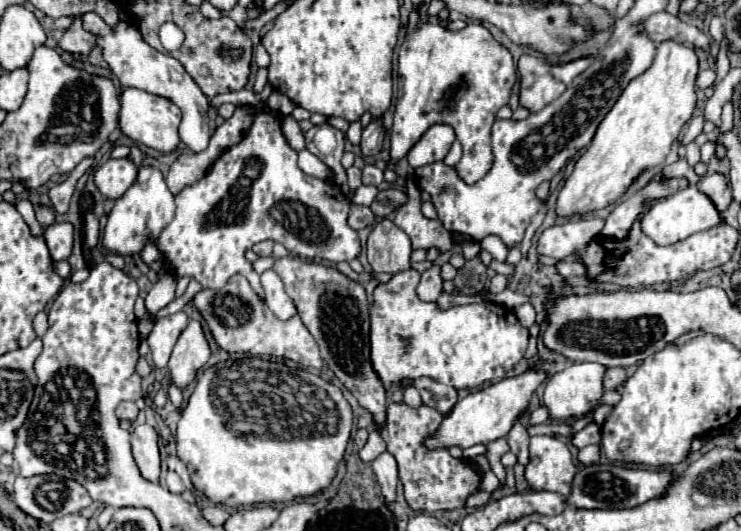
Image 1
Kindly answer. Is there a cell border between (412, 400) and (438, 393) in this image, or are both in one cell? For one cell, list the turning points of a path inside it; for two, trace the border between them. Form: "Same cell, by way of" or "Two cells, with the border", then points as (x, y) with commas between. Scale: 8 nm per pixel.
Two cells, with the border (410, 380), (410, 386), (413, 386), (415, 389), (417, 389), (417, 391), (419, 391), (419, 393), (422, 395), (422, 400), (424, 401), (424, 404)

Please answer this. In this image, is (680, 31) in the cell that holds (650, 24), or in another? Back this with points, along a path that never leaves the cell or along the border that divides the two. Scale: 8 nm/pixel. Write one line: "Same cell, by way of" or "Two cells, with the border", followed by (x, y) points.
Same cell, by way of (665, 32)

